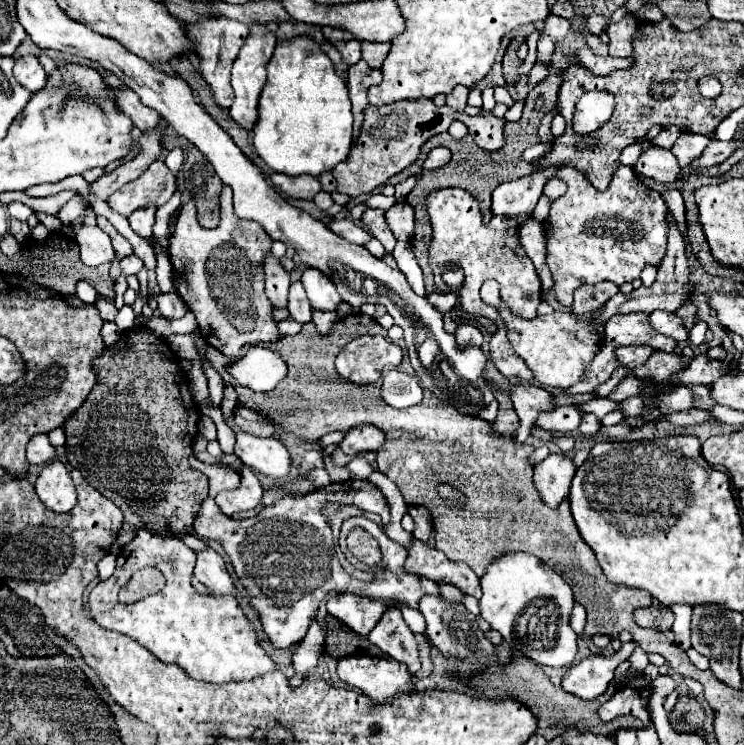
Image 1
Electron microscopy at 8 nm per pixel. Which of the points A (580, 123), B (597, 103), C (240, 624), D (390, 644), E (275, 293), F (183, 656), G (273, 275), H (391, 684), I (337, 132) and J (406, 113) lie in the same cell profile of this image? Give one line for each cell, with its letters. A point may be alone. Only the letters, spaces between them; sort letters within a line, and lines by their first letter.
A B
C F
D
E G
H
I
J

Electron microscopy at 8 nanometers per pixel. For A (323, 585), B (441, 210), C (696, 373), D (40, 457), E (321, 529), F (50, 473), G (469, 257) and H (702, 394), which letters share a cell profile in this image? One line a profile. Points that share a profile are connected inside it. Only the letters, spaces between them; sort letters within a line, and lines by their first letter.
A E
B G
C
D
F
H

